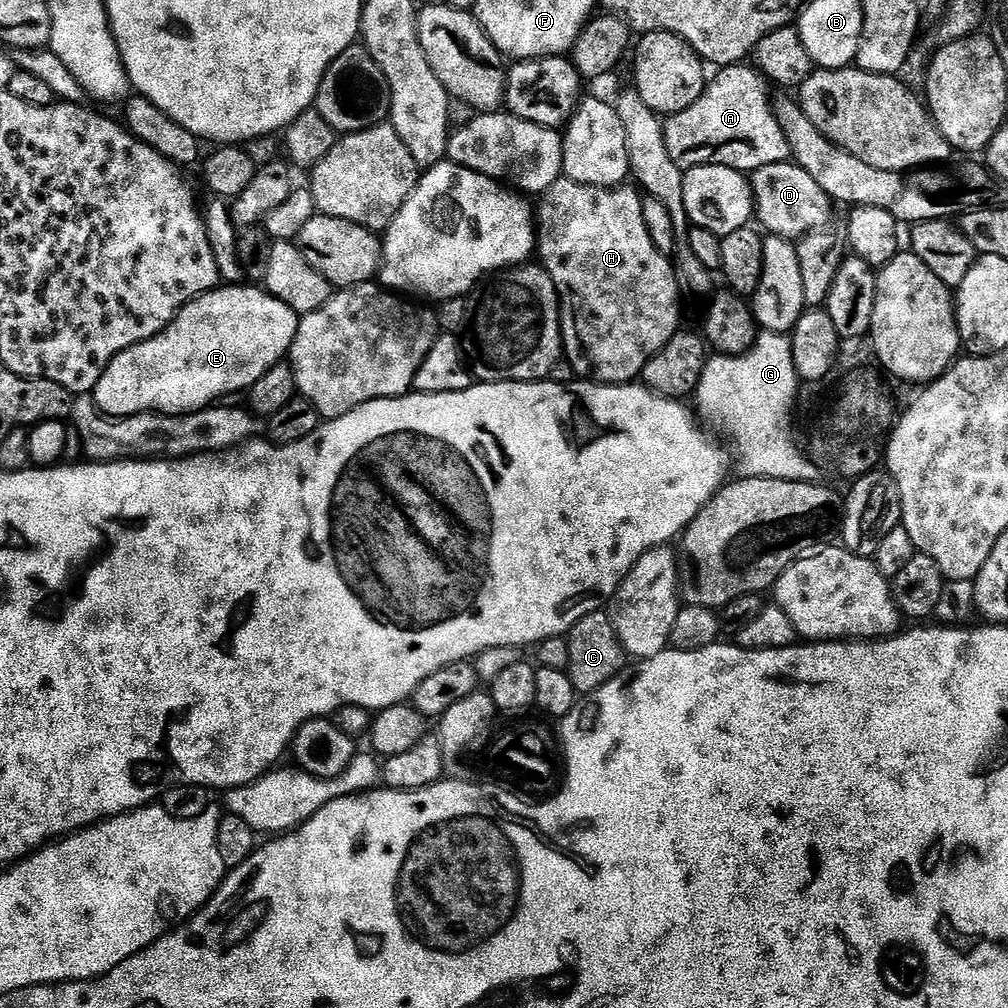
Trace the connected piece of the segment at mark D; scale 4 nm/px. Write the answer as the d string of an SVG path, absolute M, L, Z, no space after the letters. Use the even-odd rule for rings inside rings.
M795 162L771 164L754 170L750 173L750 187L754 197L754 216L757 221L760 219L759 227L765 233L783 236L785 240L796 242L807 232L823 229L827 225L824 223L828 220L830 207L828 196L822 190L822 186L818 186L818 182L814 182L814 178L810 178L810 174L806 174L806 170L799 168Z

